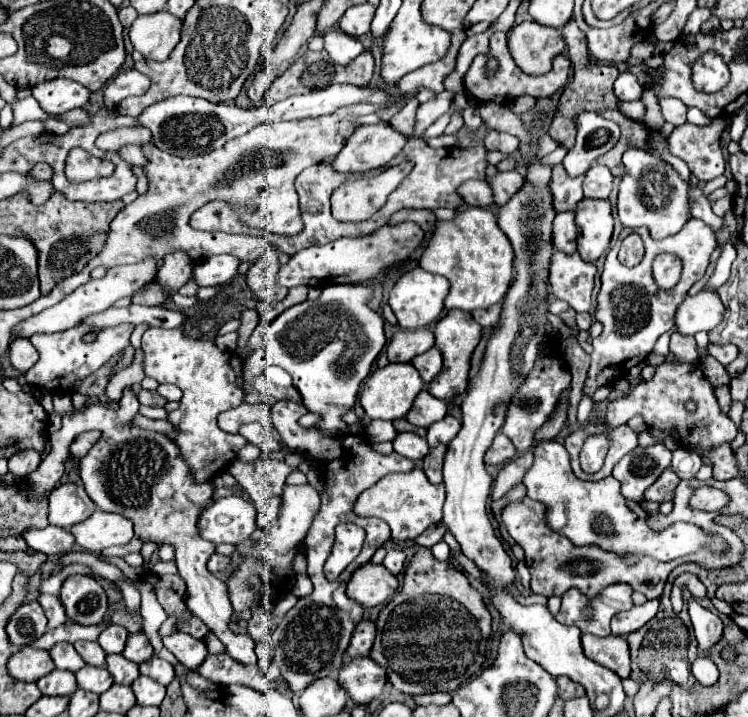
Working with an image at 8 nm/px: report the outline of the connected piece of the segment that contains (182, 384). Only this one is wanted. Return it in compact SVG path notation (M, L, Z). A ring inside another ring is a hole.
M150 327L142 337L142 349L148 375L158 383L178 385L184 393L180 409L168 413L166 421L176 429L172 441L178 445L182 459L190 467L190 475L196 483L206 483L224 473L238 457L238 451L246 445L246 439L240 433L226 433L218 427L218 415L226 409L238 407L244 399L242 359L230 351L222 351L214 341L192 339L182 327Z

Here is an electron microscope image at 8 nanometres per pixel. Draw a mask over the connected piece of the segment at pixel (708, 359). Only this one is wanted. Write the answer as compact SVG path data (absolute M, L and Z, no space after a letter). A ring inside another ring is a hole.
M712 355L702 357L702 359L700 359L700 365L704 367L706 379L708 379L714 387L718 387L718 385L728 385L728 383L730 383L728 373L726 373L726 367L720 365Z

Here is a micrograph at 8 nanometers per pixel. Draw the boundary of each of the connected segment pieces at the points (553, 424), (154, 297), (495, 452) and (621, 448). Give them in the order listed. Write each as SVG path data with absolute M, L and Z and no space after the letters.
M568 391L562 395L556 411L552 413L552 417L542 425L542 429L536 433L536 443L542 443L542 441L550 441L552 437L558 435L558 431L564 427L566 423L566 407L568 407Z
M152 283L144 293L134 295L134 303L138 305L160 305L164 301L166 301L166 291L158 283Z
M502 433L496 435L496 439L492 441L490 449L486 451L486 465L502 465L506 461L510 461L516 455L516 447L510 443L510 439Z
M624 425L624 427L614 427L614 431L606 433L606 437L610 439L610 449L608 449L606 461L604 461L604 467L602 467L598 473L594 473L594 475L586 475L586 473L580 469L580 465L578 465L578 477L580 477L580 479L600 481L600 479L612 475L614 465L616 465L628 451L632 451L632 449L638 445L638 435L636 435L628 425Z

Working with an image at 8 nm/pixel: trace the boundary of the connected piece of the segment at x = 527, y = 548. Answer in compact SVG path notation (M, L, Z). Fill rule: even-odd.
M524 497L522 501L510 503L504 513L502 513L502 521L510 533L510 537L522 545L524 555L526 555L526 565L532 573L530 579L530 587L532 593L540 593L546 597L552 595L564 595L570 587L578 587L584 595L588 595L588 599L598 597L602 589L606 589L612 583L630 583L634 581L634 589L642 591L648 599L658 599L662 595L664 583L670 575L672 569L676 569L682 563L688 561L698 561L698 555L690 555L684 559L676 559L670 563L660 563L654 561L650 557L644 557L638 561L638 565L628 567L624 563L624 559L620 555L614 553L606 553L602 551L598 545L590 545L590 547L576 547L574 543L570 543L566 537L554 533L548 525L546 525L546 507L538 501L532 501L528 497Z

